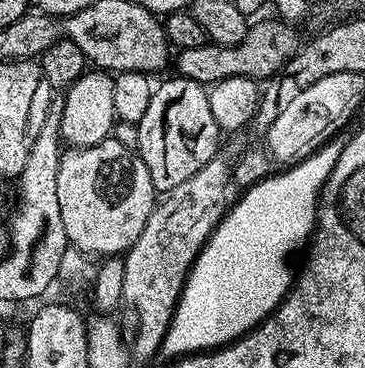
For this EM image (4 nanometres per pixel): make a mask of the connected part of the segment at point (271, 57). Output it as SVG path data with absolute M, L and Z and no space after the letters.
M272 18L255 23L248 29L247 34L235 46L216 46L208 44L201 48L189 48L179 50L175 66L180 75L189 80L197 80L204 84L214 84L225 80L229 76L247 76L256 80L264 80L271 75L278 73L284 63L295 54L301 44L300 38L294 27L288 23Z

